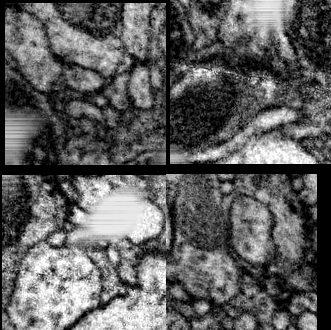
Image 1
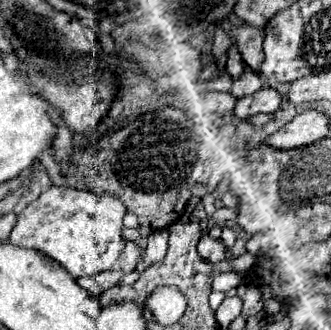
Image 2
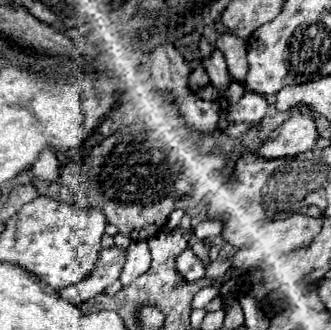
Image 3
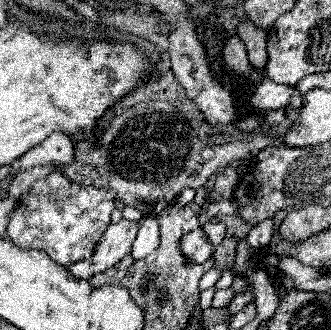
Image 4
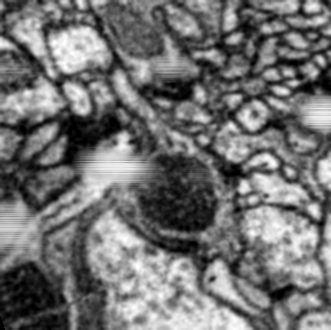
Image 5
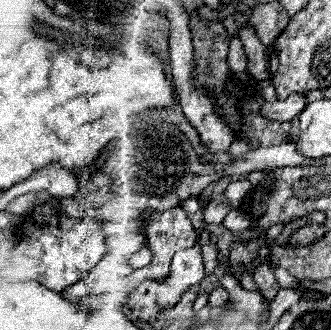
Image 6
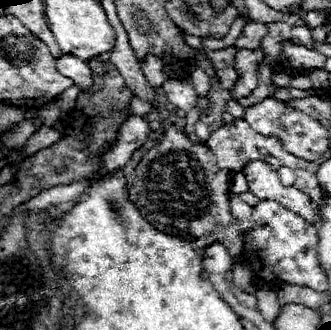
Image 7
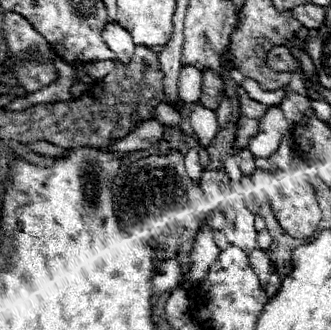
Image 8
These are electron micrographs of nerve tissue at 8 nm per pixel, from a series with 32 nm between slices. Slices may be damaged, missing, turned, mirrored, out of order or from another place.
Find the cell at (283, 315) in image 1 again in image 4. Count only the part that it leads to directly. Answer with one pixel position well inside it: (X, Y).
(210, 280)

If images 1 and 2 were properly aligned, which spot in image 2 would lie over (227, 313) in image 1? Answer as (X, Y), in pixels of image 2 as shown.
(225, 227)

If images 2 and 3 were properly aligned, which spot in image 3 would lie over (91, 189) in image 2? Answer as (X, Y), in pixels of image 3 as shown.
(74, 201)

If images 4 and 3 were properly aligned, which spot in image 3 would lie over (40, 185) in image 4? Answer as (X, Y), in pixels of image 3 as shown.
(28, 209)

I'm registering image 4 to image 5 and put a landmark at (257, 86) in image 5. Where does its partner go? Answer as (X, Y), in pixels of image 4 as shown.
(218, 264)

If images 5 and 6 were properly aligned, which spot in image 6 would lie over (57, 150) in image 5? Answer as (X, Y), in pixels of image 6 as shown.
(238, 70)

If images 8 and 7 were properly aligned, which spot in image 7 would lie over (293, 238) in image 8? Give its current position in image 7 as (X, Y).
(311, 163)

